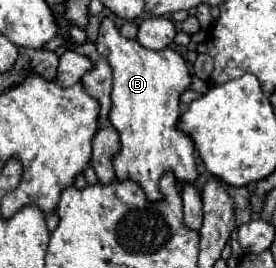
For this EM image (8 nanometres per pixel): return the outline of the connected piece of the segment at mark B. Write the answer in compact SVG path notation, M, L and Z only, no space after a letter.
M103 19L99 27L97 51L111 63L113 69L109 121L121 133L121 151L113 159L117 179L135 181L153 203L163 199L159 179L169 171L175 175L179 189L187 183L195 183L199 177L195 147L193 141L177 129L177 119L181 115L179 95L191 85L191 73L181 55L169 47L151 51L133 39L125 39L111 19Z

